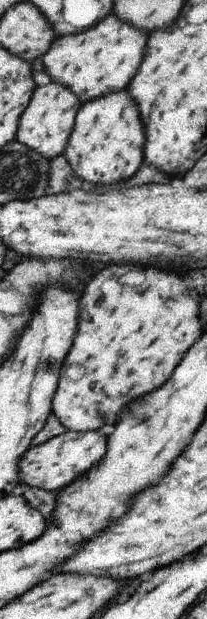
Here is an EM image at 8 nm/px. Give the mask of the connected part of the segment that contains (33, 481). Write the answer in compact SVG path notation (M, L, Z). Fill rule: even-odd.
M66 429L64 435L48 439L38 447L34 445L20 457L18 461L20 483L32 489L58 493L66 489L70 483L74 483L78 477L88 473L92 467L96 467L96 463L100 463L102 457L106 455L106 449L108 449L108 437L104 437L104 433L98 433L98 431L74 433Z

